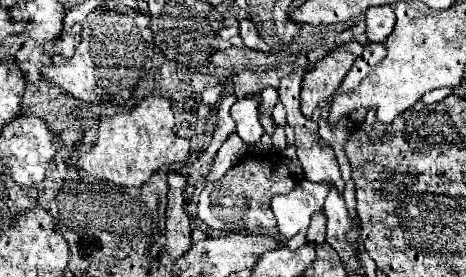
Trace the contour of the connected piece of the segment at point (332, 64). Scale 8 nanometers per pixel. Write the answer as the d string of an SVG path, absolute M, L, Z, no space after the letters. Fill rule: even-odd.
M352 40L348 44L338 46L332 54L318 60L316 66L306 72L302 80L302 102L300 102L300 112L304 116L312 116L314 108L336 92L346 72L360 54L362 46Z

